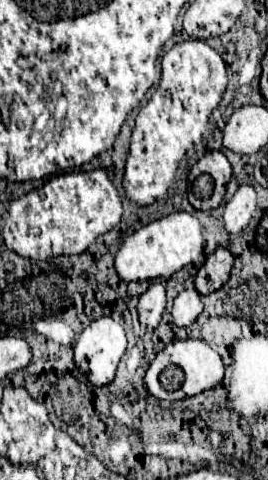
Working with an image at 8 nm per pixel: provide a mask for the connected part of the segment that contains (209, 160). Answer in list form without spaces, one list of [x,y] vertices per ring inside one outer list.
[[[211,151],[197,161],[197,167],[203,173],[209,173],[215,179],[215,191],[211,195],[211,207],[217,207],[226,193],[227,183],[231,179],[231,163],[221,151]]]

